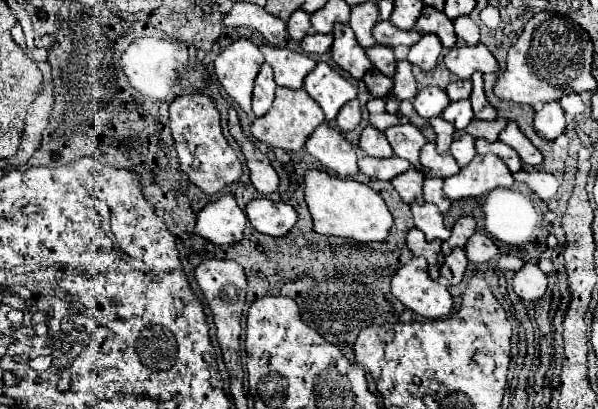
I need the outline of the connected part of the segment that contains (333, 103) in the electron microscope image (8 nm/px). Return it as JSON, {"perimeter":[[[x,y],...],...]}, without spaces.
{"perimeter":[[[318,62],[314,70],[310,70],[302,88],[320,104],[328,122],[336,118],[336,114],[348,100],[356,98],[354,86],[326,62]]]}

